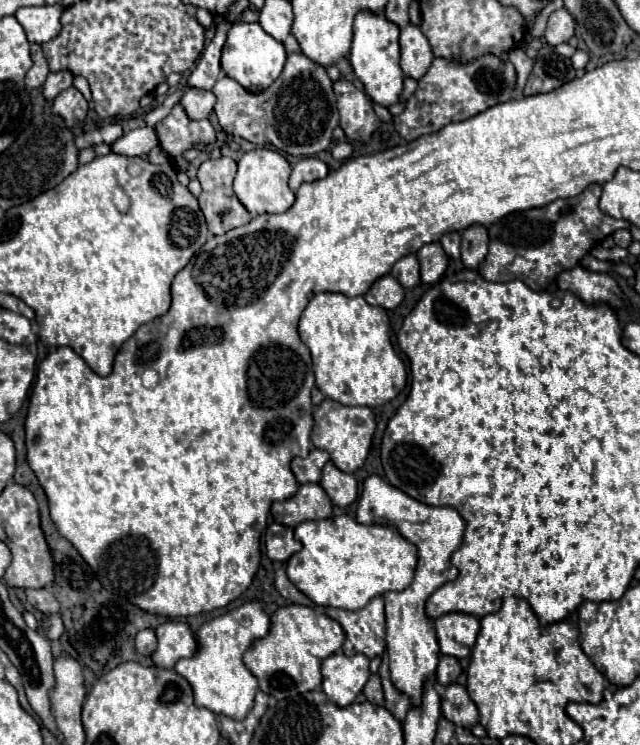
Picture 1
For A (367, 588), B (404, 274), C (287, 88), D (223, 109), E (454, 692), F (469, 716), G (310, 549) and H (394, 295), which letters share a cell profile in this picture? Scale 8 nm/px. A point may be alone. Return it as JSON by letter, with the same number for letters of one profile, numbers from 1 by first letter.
{"A":1,"B":2,"C":3,"D":3,"E":4,"F":4,"G":1,"H":5}

